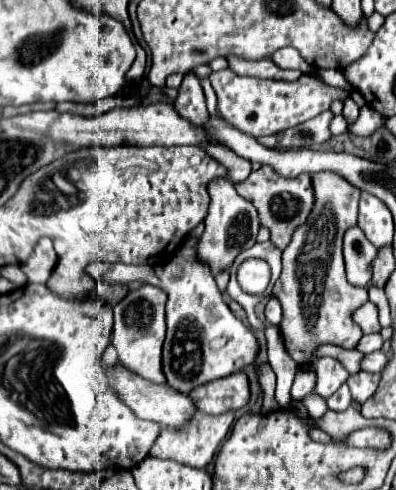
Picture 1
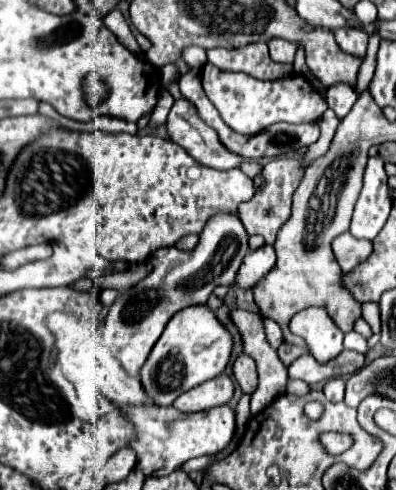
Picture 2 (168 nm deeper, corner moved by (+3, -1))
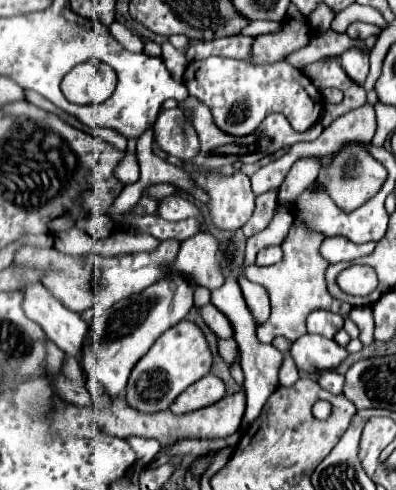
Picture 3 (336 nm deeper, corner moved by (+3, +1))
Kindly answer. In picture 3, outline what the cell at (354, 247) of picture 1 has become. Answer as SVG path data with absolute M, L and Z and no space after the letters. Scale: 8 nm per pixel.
M327 237L321 245L321 255L329 263L341 263L341 261L355 261L363 255L369 255L375 249L375 243L353 243L345 237Z

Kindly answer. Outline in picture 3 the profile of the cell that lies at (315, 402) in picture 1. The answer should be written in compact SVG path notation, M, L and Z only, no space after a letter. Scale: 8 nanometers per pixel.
M283 353L283 363L281 363L281 373L279 373L279 383L285 387L291 387L299 379L297 365L289 353Z

